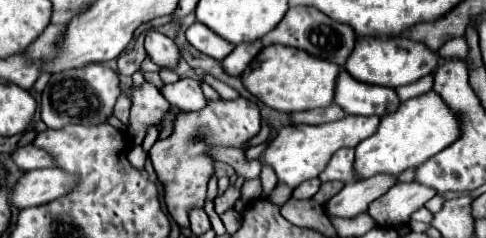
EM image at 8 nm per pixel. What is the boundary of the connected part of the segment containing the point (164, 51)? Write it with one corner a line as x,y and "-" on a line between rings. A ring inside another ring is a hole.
150,31
146,35
146,53
158,67
164,69
174,69
180,61
180,51
176,43
170,37
156,31

